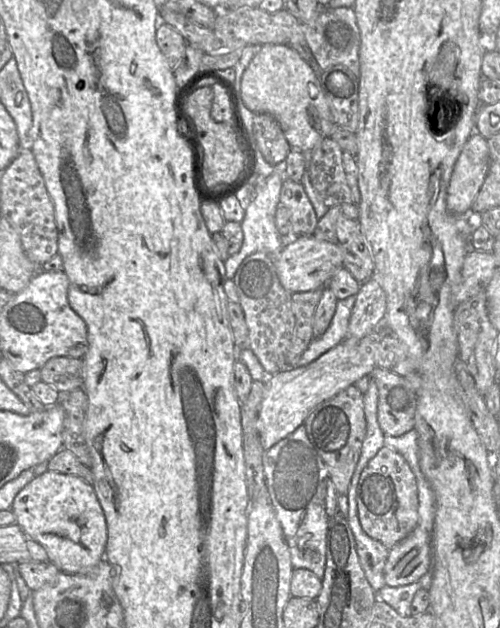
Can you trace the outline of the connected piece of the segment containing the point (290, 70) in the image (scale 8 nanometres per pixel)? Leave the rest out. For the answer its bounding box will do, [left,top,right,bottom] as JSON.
[241,45,337,151]

